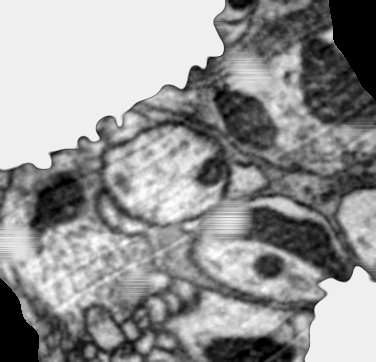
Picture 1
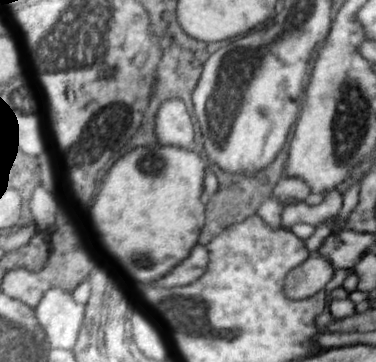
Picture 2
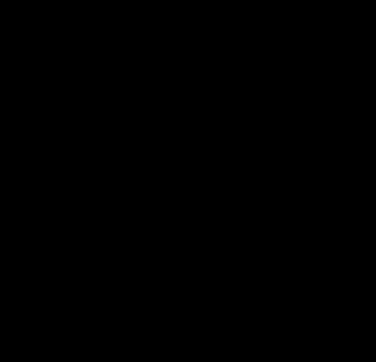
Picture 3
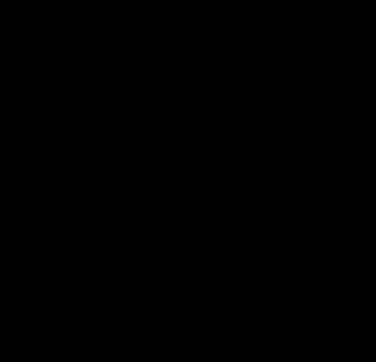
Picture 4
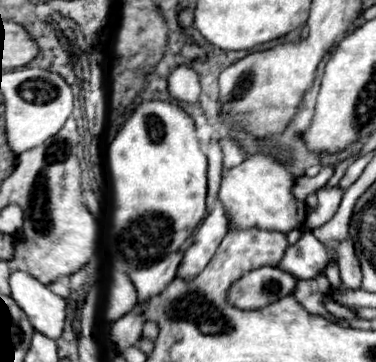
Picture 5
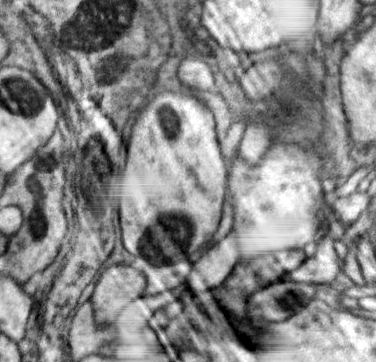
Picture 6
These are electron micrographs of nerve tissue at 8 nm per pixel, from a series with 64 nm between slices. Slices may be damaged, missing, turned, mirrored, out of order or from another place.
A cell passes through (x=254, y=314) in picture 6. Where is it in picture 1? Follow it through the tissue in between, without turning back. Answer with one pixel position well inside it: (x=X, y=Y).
(x=104, y=334)

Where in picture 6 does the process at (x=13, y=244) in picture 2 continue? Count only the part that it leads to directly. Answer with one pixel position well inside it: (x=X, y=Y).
(x=37, y=187)

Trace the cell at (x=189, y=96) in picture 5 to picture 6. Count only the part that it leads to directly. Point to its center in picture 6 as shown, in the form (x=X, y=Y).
(x=196, y=75)

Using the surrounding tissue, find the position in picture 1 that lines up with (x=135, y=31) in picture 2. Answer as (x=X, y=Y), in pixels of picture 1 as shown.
(x=346, y=145)

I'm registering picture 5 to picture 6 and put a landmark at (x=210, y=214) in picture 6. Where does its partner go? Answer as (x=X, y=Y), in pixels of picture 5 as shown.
(x=194, y=203)

